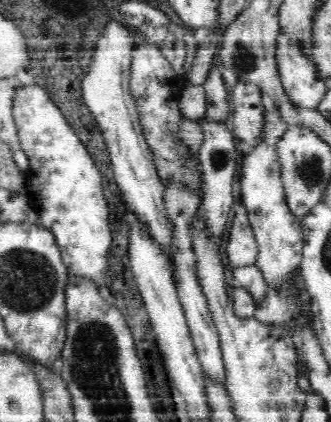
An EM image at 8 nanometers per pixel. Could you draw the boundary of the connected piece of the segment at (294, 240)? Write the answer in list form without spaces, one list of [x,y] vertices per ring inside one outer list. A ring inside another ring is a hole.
[[[267,105],[266,130],[267,141],[255,149],[251,155],[242,156],[241,169],[241,203],[251,216],[254,236],[258,243],[258,258],[256,264],[261,268],[267,286],[279,286],[286,275],[299,268],[302,260],[304,239],[302,236],[302,220],[297,218],[287,204],[287,196],[280,177],[281,169],[277,162],[276,144],[287,124],[279,120],[277,108]],[[246,159],[246,160],[243,160]]]

